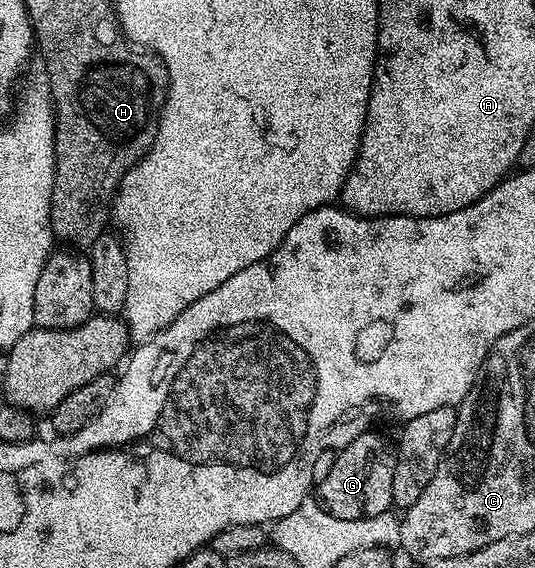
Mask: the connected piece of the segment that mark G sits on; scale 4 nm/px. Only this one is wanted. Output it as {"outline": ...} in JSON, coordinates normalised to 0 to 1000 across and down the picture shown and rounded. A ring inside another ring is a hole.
{"outline":[[[679,761],[664,768],[626,803],[619,826],[602,833],[593,852],[593,879],[622,912],[673,915],[705,912],[705,905],[733,900],[735,827],[740,790],[716,768],[701,761]]]}

